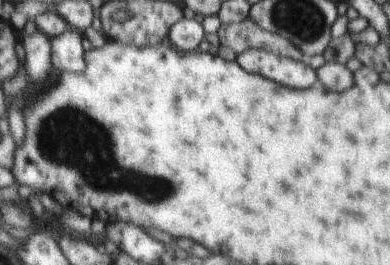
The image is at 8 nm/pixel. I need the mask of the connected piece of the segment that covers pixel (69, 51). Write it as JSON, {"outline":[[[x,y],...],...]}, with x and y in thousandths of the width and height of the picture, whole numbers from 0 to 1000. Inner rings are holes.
{"outline":[[[185,109],[133,151],[136,230],[149,272],[218,272],[221,196],[213,174],[215,132],[197,109]]]}

